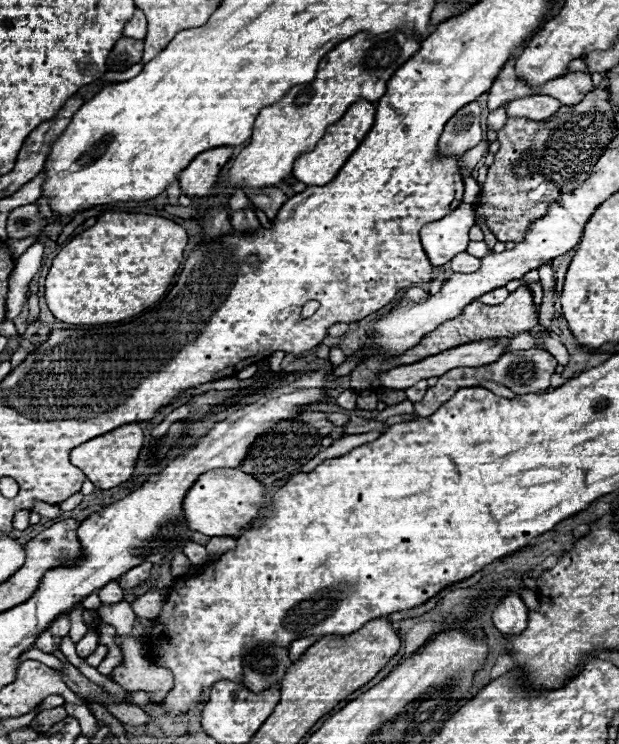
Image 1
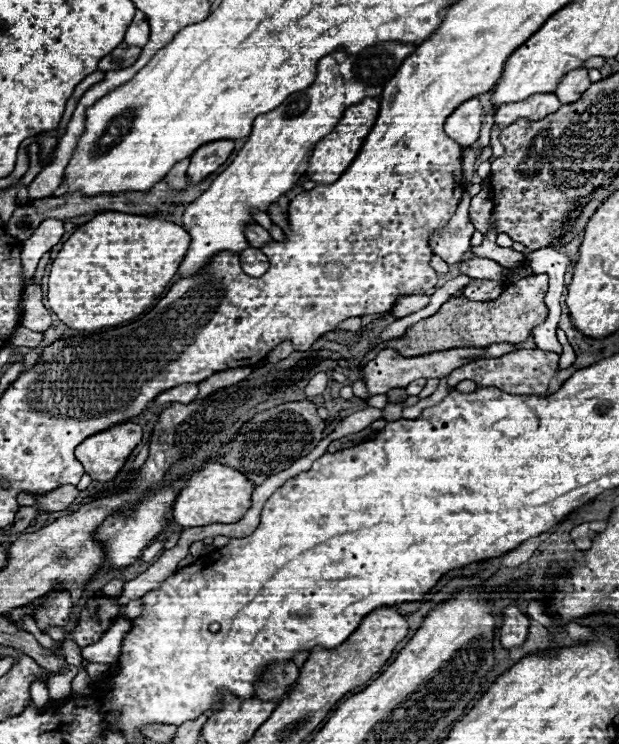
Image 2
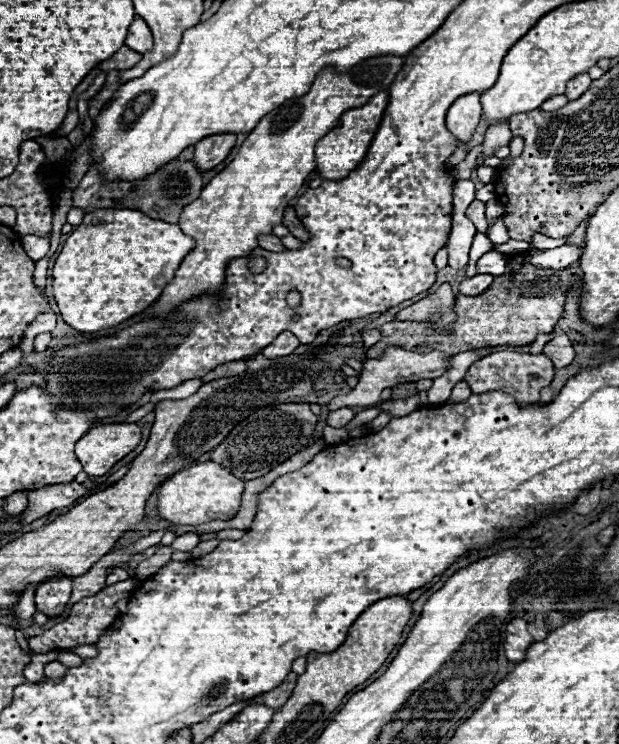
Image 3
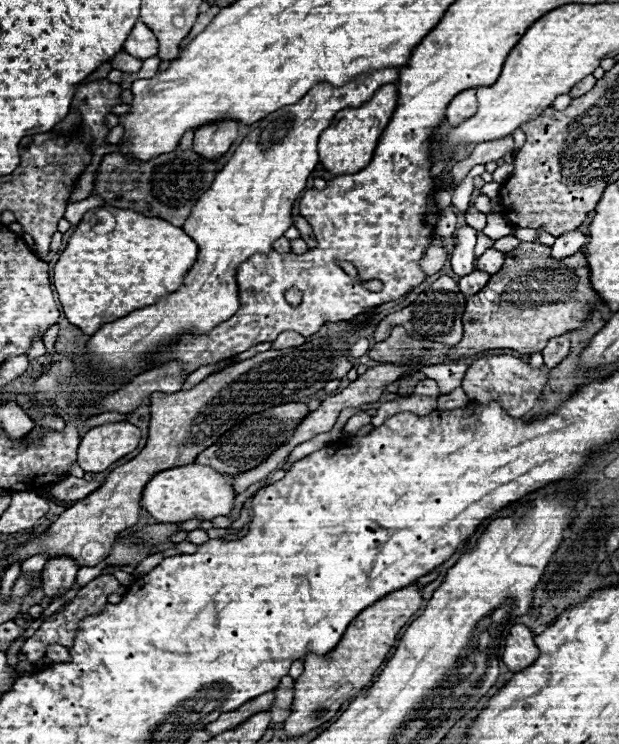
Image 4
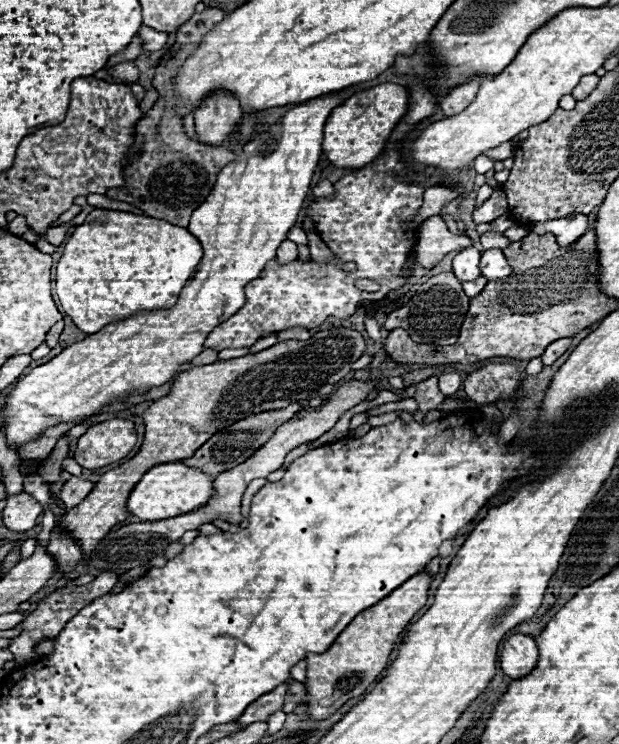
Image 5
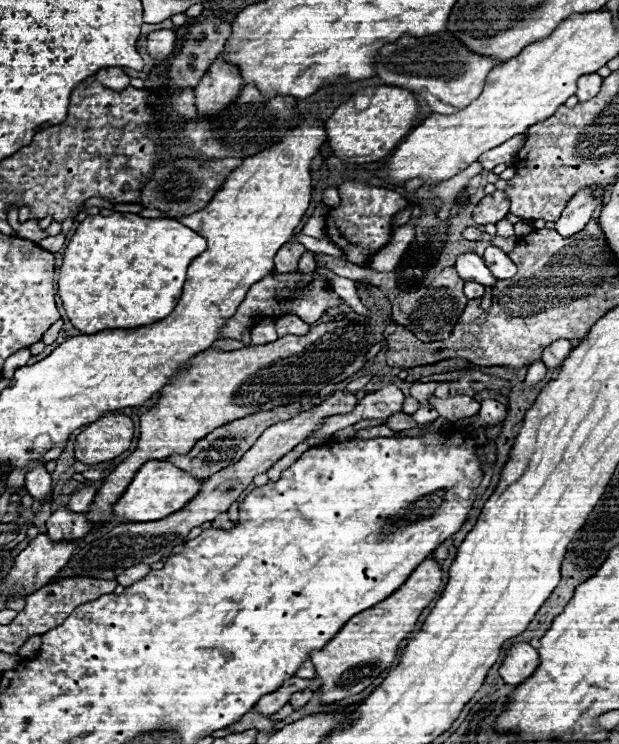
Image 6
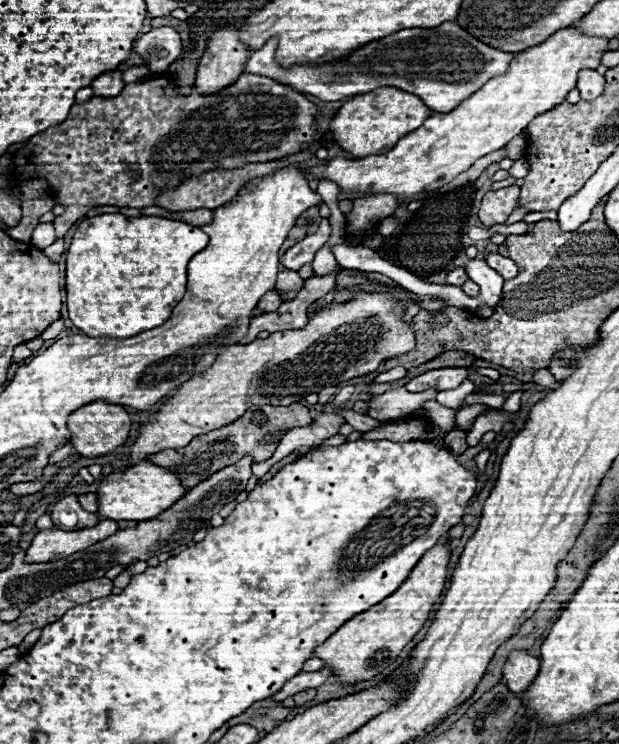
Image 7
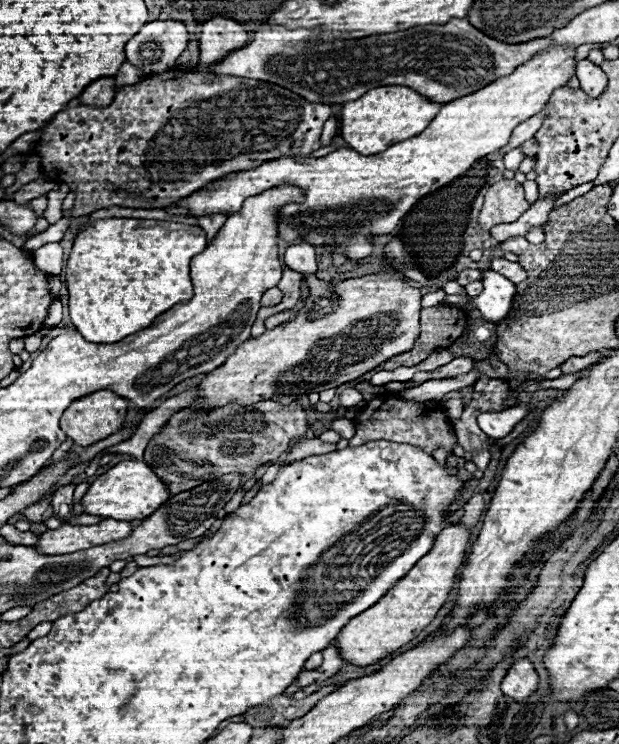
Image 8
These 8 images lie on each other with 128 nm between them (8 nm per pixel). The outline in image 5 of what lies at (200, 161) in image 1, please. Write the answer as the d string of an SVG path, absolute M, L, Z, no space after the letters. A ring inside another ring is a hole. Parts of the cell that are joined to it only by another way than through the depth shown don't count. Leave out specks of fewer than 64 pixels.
M218 90L200 102L198 110L194 110L194 118L198 142L220 146L226 142L226 134L230 134L234 122L242 118L242 108L236 96Z

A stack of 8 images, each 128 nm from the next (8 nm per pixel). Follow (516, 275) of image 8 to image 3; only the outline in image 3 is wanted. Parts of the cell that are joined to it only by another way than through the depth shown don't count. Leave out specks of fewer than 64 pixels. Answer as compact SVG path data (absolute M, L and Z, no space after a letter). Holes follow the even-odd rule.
M490 250L490 252L486 252L486 254L478 260L476 268L478 268L478 274L500 276L500 274L504 274L504 270L506 270L506 256L500 254L500 252L496 252L496 250Z

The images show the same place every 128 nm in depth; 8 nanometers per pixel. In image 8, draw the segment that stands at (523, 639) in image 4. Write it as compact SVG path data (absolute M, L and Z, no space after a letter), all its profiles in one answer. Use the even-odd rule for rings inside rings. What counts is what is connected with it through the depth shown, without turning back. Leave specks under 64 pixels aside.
M520 658L518 662L514 662L514 666L510 666L508 674L502 680L502 692L510 698L514 698L516 702L526 700L532 692L536 692L538 688L538 674L532 668L528 658Z

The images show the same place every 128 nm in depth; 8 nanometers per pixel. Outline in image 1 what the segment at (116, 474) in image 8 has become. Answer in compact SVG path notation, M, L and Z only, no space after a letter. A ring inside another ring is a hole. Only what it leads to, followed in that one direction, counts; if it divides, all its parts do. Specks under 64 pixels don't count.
M218 468L204 472L188 490L184 498L184 514L188 528L206 536L232 536L238 538L244 528L260 516L264 500L264 486L256 478L248 476L238 468Z

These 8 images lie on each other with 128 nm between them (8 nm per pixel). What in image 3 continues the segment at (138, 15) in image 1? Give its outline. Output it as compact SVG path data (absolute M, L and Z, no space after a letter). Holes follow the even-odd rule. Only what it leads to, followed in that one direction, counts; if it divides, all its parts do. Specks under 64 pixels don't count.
M134 18L130 30L128 30L128 36L126 36L126 46L130 46L132 50L138 50L140 54L146 54L150 52L150 48L154 46L152 42L152 32L150 28L146 26L146 22L142 18Z

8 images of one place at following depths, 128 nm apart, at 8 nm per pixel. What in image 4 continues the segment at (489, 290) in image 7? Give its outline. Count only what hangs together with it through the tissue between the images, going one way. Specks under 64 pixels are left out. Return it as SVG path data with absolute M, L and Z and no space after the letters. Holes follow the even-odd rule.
M468 226L460 228L456 248L450 256L452 270L458 276L466 276L466 274L474 272L474 244L476 244L476 230L468 228Z

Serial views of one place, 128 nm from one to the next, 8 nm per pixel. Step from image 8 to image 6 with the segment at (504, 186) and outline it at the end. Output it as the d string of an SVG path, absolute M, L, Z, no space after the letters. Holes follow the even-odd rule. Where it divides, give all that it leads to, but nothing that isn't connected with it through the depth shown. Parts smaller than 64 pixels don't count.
M496 190L494 194L488 194L484 196L478 206L474 208L474 222L484 226L484 224L490 224L490 222L498 222L502 218L506 218L508 214L508 208L510 208L510 198L506 192L500 192Z

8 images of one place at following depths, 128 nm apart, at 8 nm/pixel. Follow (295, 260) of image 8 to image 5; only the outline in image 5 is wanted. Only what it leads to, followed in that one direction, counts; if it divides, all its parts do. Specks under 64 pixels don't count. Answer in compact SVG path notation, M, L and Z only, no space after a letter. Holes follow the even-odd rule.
M286 240L282 242L282 246L278 248L276 252L276 260L280 264L288 264L288 262L294 262L298 258L298 246L292 242L292 240Z

